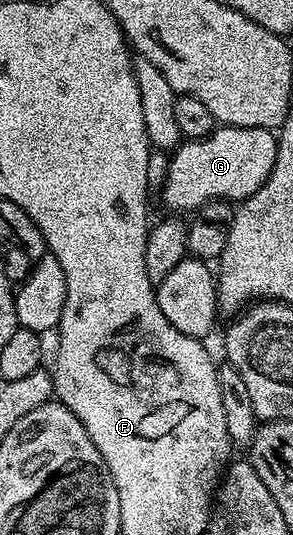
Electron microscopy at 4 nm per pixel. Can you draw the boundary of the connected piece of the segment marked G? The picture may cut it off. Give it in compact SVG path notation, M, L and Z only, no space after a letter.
M215 126L214 130L203 139L191 139L173 149L169 156L170 164L166 167L166 180L162 183L162 199L174 210L171 212L193 213L214 199L241 201L252 197L252 193L256 193L256 189L260 189L264 181L268 181L272 173L272 165L276 165L277 148L277 134L263 127Z

